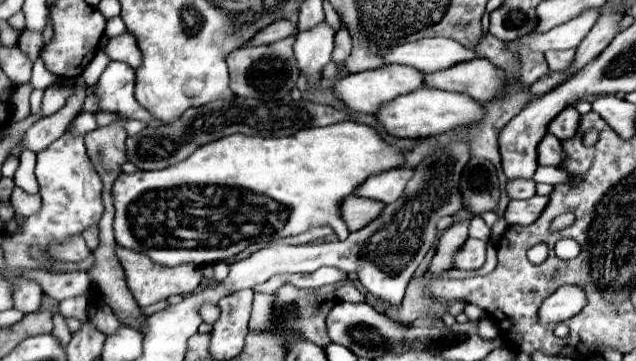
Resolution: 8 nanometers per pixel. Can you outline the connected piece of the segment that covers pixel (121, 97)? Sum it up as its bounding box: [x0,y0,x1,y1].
[93,62,163,128]

